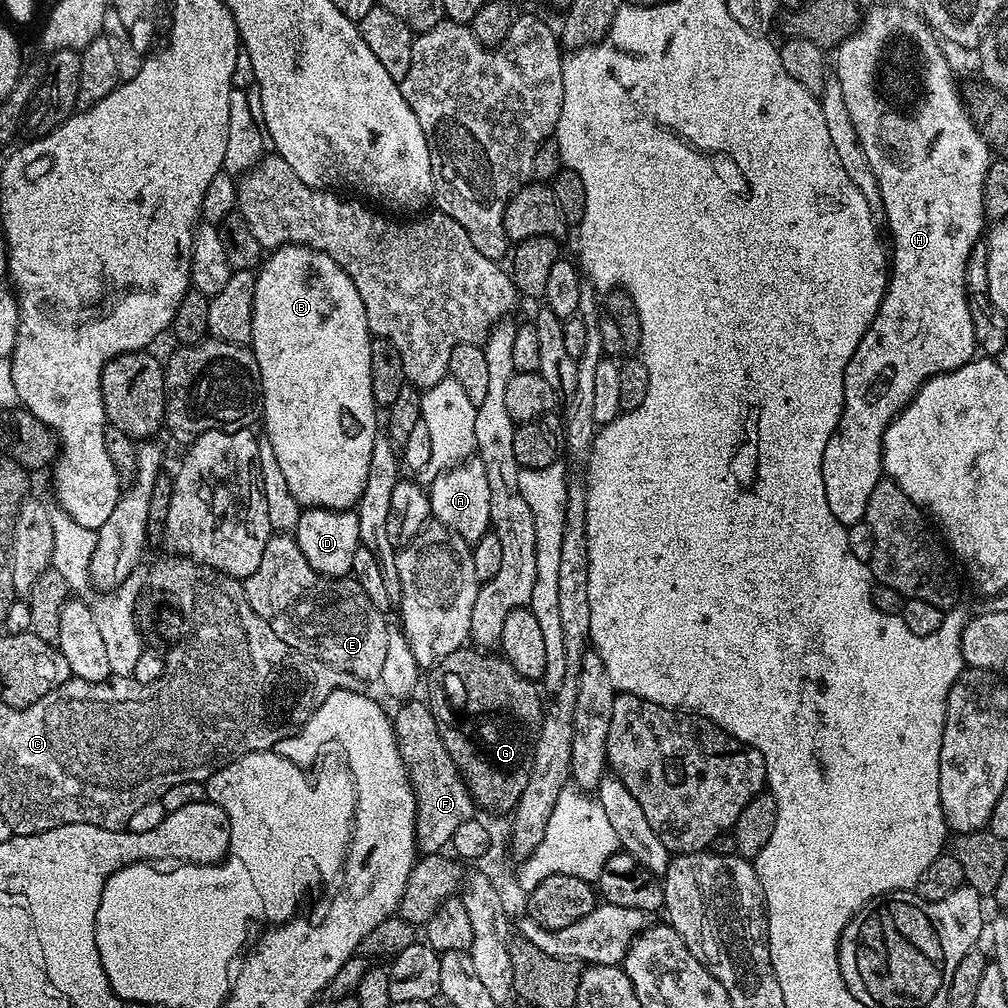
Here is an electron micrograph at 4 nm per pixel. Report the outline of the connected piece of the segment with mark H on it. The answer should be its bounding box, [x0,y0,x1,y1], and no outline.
[822,4,990,526]

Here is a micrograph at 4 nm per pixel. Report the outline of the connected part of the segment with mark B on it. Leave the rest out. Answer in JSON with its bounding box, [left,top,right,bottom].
[250,244,378,510]

